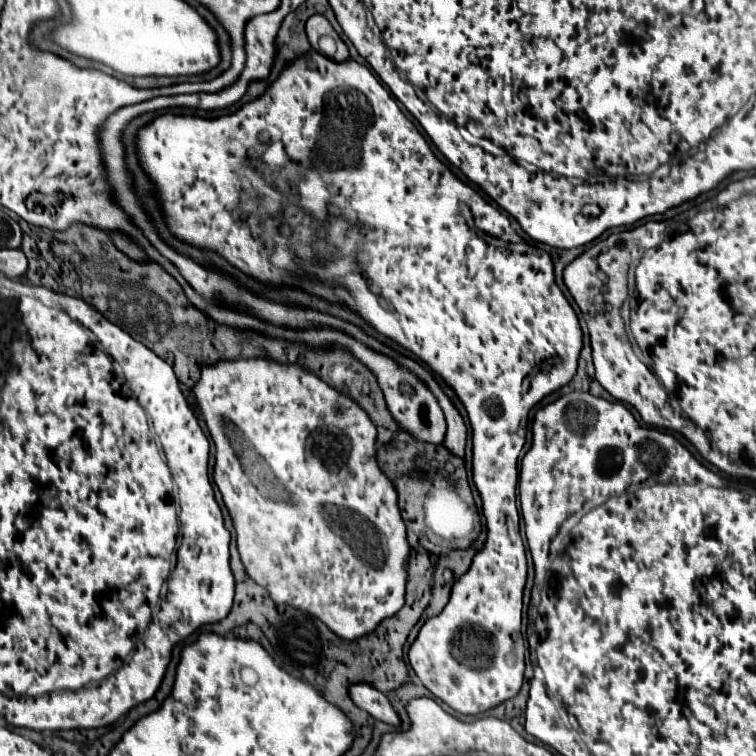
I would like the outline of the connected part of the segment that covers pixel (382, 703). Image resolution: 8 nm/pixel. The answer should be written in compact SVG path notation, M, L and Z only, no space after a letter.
M368 683L352 685L350 697L360 709L368 711L376 721L382 721L382 723L388 723L388 725L394 725L394 727L400 725L400 717L394 711L388 697L384 693L380 693L378 689L372 689L372 685L368 685Z

